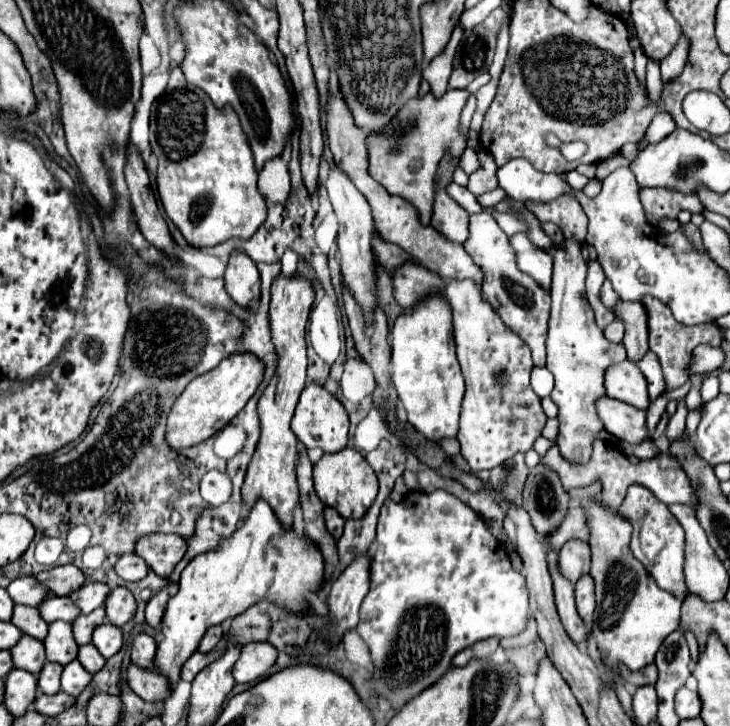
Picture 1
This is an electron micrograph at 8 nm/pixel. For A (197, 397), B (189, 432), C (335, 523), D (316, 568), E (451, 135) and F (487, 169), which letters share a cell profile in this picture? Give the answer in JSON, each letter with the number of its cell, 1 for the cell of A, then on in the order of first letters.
{"A":1,"B":1,"C":2,"D":3,"E":4,"F":5}

